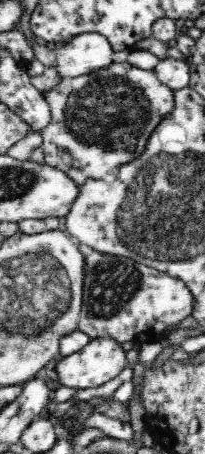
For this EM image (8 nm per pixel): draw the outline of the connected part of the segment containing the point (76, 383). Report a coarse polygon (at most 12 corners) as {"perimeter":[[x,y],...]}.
{"perimeter":[[91,339],[55,366],[61,385],[98,387],[122,373],[126,349]]}

